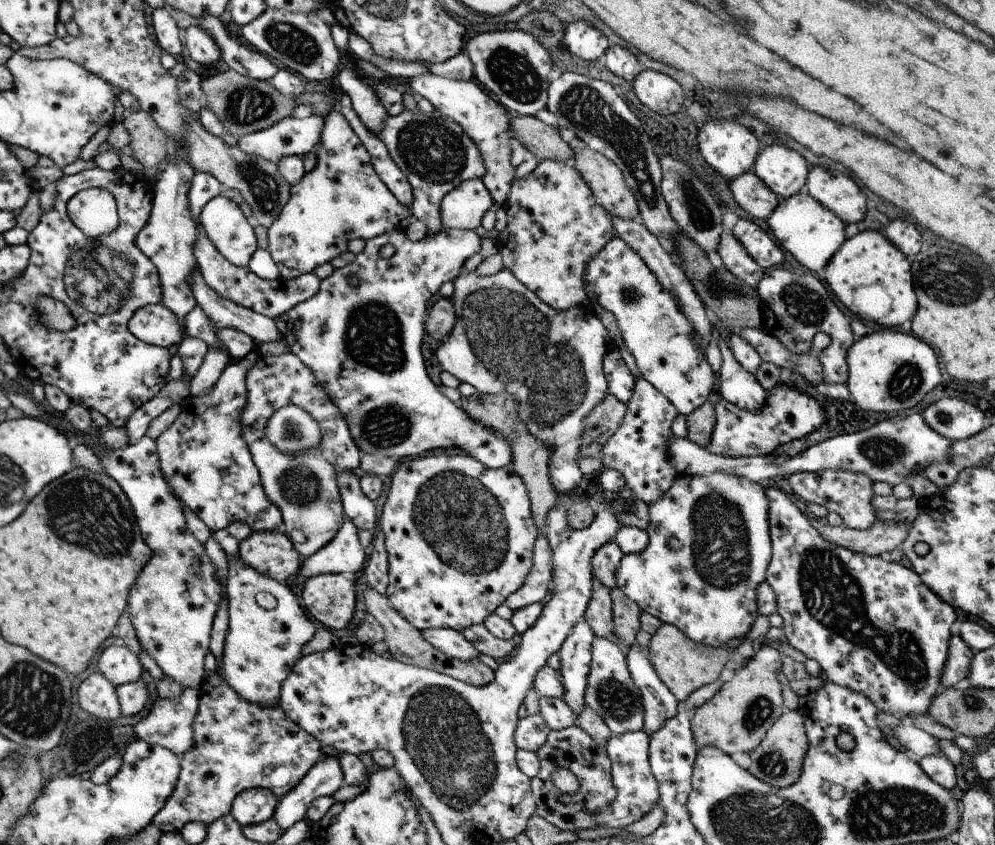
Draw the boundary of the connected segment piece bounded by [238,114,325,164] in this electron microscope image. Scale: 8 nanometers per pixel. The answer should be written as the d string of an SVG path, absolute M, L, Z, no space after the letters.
M314 114L302 119L289 117L264 131L238 138L238 146L250 155L277 164L289 155L302 157L314 153L321 142L324 124L325 120Z

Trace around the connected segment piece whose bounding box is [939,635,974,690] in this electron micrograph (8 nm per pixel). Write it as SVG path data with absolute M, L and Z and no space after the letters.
M952 636L949 643L948 659L940 678L941 690L963 684L969 674L970 662L974 652L960 636Z

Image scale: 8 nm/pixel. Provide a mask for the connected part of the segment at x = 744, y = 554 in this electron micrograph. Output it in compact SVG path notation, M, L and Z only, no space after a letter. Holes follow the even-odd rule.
M716 472L709 475L684 475L678 476L672 487L656 501L648 504L649 524L645 532L649 537L648 545L643 552L625 555L615 573L615 586L629 600L632 600L643 613L649 613L658 618L662 623L675 625L688 639L693 642L709 645L712 647L724 647L728 641L735 637L741 639L749 633L754 625L756 617L759 616L757 600L757 589L760 584L767 581L767 569L770 564L772 546L769 522L769 499L767 498L767 488L762 484L751 482L746 478L732 475L731 473ZM676 538L682 543L679 550L668 548L668 540Z

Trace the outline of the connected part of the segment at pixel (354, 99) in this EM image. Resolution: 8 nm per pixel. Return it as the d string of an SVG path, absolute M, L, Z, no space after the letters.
M344 68L338 74L337 78L340 81L340 86L343 92L350 98L353 110L360 116L362 123L371 131L376 134L382 129L386 118L390 115L387 113L383 105L381 104L376 92L374 92L371 86L364 84L360 78L357 78L355 74L358 74L354 68Z

